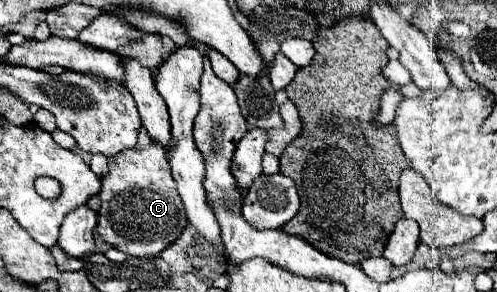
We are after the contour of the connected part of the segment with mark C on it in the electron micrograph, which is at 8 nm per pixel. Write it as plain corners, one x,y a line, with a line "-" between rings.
139,129
137,145
123,149
109,159
109,173
101,181
101,211
99,235
119,251
133,257
151,257
161,253
173,239
177,239
187,223
181,197
171,177
167,151
155,143
147,129

